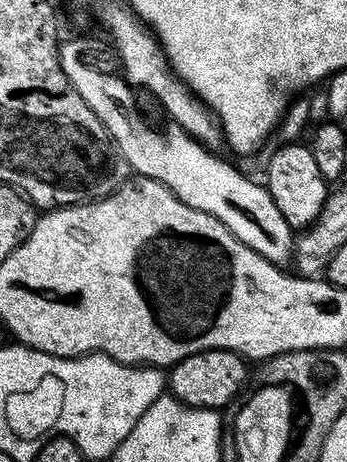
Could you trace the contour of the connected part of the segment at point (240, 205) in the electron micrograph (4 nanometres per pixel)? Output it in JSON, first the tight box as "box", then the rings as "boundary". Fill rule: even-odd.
{"box":[59,36,294,266],"boundary":[[[77,36],[70,37],[59,47],[59,62],[62,64],[62,70],[66,78],[73,84],[73,88],[78,95],[85,100],[85,104],[93,109],[93,114],[97,116],[100,127],[104,133],[111,139],[118,150],[125,156],[128,167],[140,177],[151,178],[159,183],[165,184],[175,196],[183,203],[189,204],[191,208],[197,208],[198,211],[208,212],[214,218],[221,220],[223,224],[237,236],[246,247],[251,248],[258,255],[263,256],[271,263],[283,266],[286,265],[294,255],[294,229],[288,224],[284,216],[277,209],[277,204],[272,196],[266,190],[262,183],[255,183],[244,176],[233,165],[225,162],[223,159],[211,154],[206,145],[196,141],[194,137],[184,132],[184,130],[174,124],[167,125],[165,131],[161,132],[149,126],[139,114],[137,102],[133,93],[134,89],[127,80],[118,73],[105,73],[93,70],[80,61],[75,50],[85,50],[85,44],[99,52],[101,38],[89,36],[86,42],[80,42]]]}

